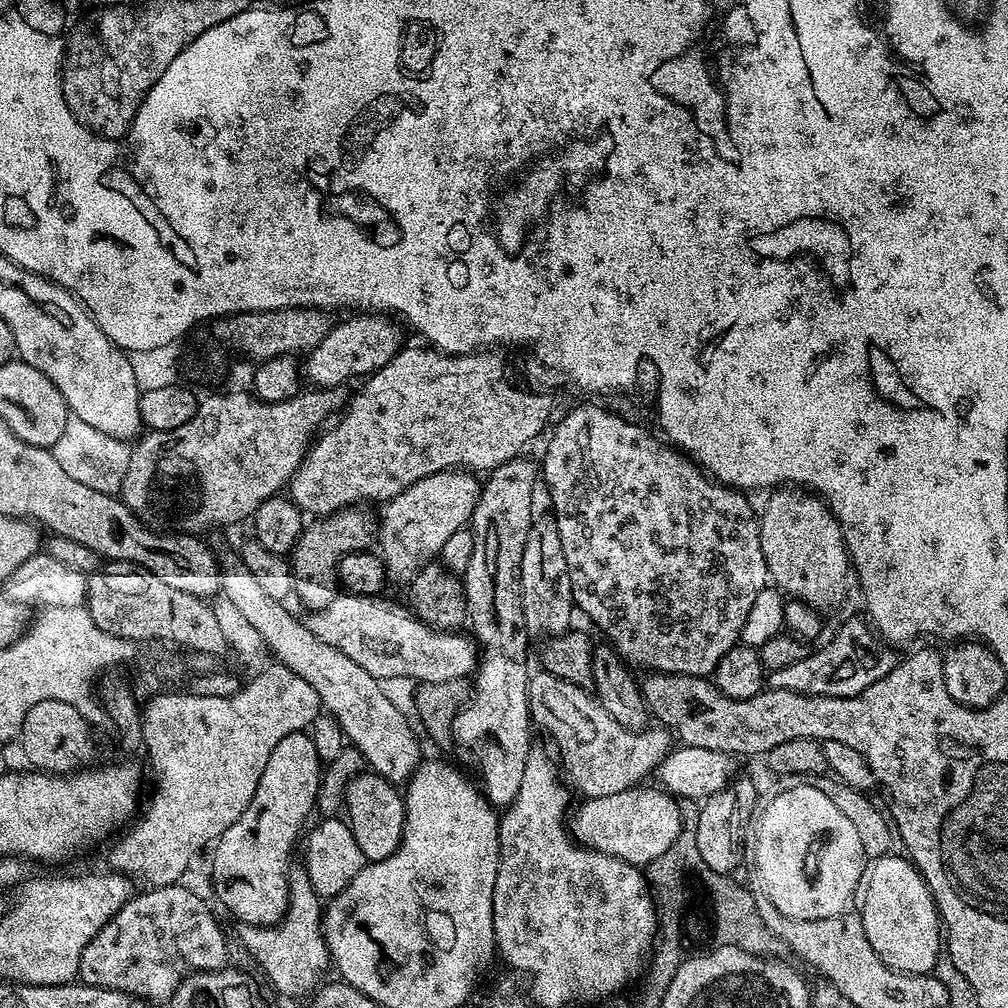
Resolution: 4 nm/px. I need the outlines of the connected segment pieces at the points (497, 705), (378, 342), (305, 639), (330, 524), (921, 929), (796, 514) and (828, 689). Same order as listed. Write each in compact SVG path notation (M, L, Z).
M514 457L493 468L485 477L470 521L474 538L473 557L462 574L468 607L467 623L472 624L471 635L483 650L478 656L471 700L454 718L454 752L460 755L459 763L478 781L478 787L489 804L500 810L507 808L514 794L518 794L522 770L526 768L526 758L534 744L528 733L530 636L524 627L520 567L526 534L532 525L530 500L538 482L538 468L524 459Z
M365 312L349 316L352 317L341 324L340 321L333 323L330 334L326 334L326 338L322 338L322 342L318 342L318 346L307 353L305 360L308 361L303 361L302 372L307 383L308 380L312 383L309 385L320 390L336 390L341 387L339 384L344 384L355 376L367 378L386 366L386 362L390 362L390 358L405 343L405 329L391 315Z
M235 551L219 553L218 567L221 571L222 596L234 602L235 608L254 626L264 640L267 651L272 656L276 655L273 657L279 663L294 670L294 674L314 686L323 711L335 720L347 743L352 743L364 755L368 763L365 765L394 785L400 786L408 781L422 760L420 744L403 710L384 693L385 685L362 670L354 658L346 658L342 650L326 646L326 642L314 635L303 619L295 620L281 601L270 598L270 594L266 594L266 590L262 590L261 584L255 580L254 574L246 570Z
M349 506L323 518L316 518L300 533L290 553L292 574L296 580L295 595L300 595L308 610L325 608L338 594L340 559L350 552L362 552L374 540L374 516L363 512L363 507Z
M887 854L871 861L866 883L862 888L864 901L858 909L860 927L863 928L874 954L878 954L878 958L887 968L893 968L896 972L905 972L908 976L926 976L935 969L936 961L942 956L940 913L932 897L932 891L928 889L928 883L924 881L916 865L903 855L900 855L901 857L894 855Z
M780 486L771 493L759 513L760 541L762 554L766 558L771 583L780 592L793 596L794 601L806 604L816 610L832 608L844 600L844 587L850 580L850 557L844 544L844 529L840 527L832 509L821 497L799 486Z
M863 619L848 620L820 649L813 651L785 669L774 669L766 676L768 688L801 692L807 696L850 698L862 694L866 686L874 686L878 678L886 678L897 662L897 653L880 649L881 637Z

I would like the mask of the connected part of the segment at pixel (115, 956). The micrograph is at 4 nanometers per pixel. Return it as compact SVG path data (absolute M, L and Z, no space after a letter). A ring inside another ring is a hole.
M183 883L171 884L165 888L144 890L141 896L140 893L133 895L126 906L122 906L122 910L118 910L118 914L111 916L106 926L94 934L86 950L82 950L79 979L95 988L118 990L145 1002L164 1002L189 972L213 972L215 968L225 967L229 963L228 944L215 914L198 893L184 887Z

